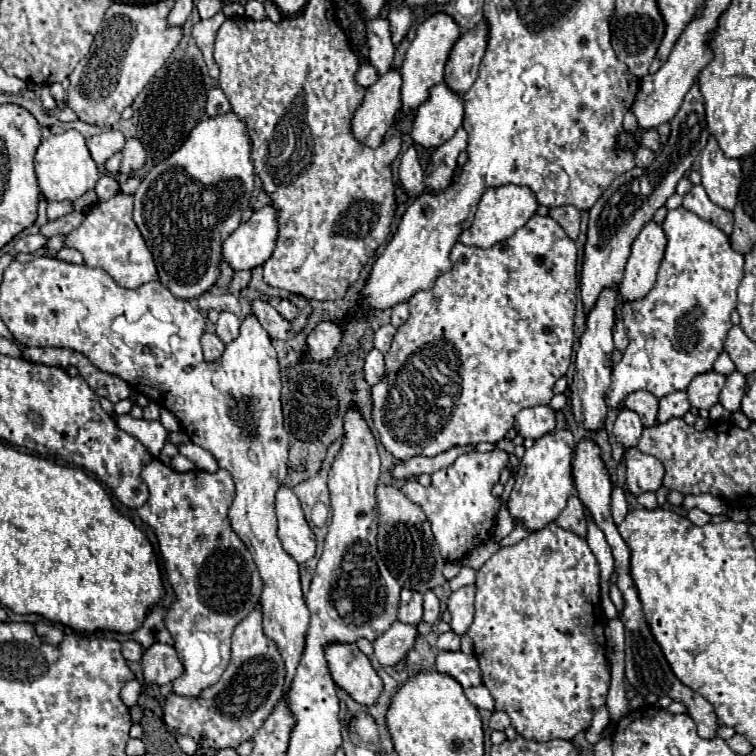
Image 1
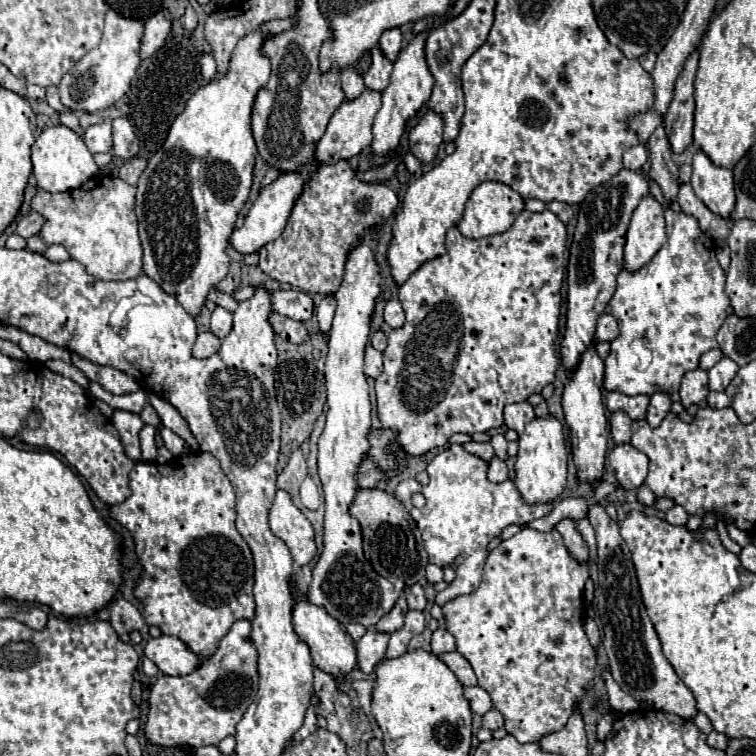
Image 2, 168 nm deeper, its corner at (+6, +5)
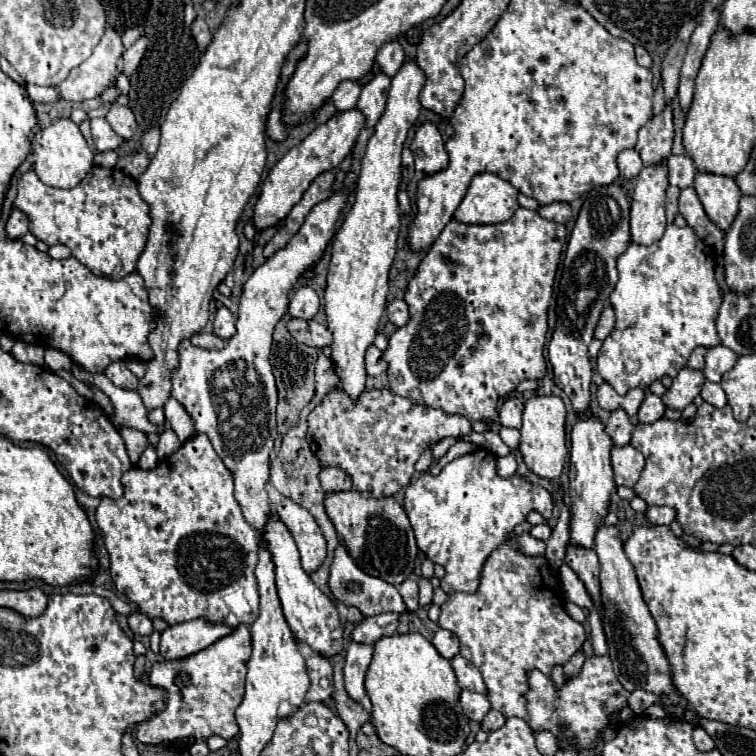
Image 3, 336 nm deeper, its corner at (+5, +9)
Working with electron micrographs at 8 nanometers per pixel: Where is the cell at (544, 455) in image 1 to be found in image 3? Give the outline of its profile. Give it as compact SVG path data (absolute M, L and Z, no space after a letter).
M533 396L525 402L519 450L527 466L541 478L557 480L561 476L567 458L567 446L565 446L565 404L559 396Z

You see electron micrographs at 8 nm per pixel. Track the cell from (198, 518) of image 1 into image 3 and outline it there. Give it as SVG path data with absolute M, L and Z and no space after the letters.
M195 434L191 440L187 440L175 454L171 454L167 460L161 460L155 470L141 470L141 468L131 468L121 476L123 484L123 496L113 500L113 498L101 498L101 504L97 508L97 524L105 542L105 548L109 552L109 564L111 564L111 578L117 588L117 592L125 594L131 602L139 606L139 612L143 612L149 618L163 618L167 624L177 624L177 622L187 622L195 618L207 618L211 622L223 622L229 626L239 626L239 624L253 624L257 614L259 614L259 594L257 594L257 580L255 580L255 564L257 564L257 552L259 552L259 532L247 524L243 518L241 506L237 504L233 496L233 476L223 464L223 460L217 456L213 450L209 438L205 434Z

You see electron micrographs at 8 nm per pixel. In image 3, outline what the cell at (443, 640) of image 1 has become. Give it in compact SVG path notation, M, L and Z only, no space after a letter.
M439 628L439 630L435 632L435 636L433 636L431 642L433 642L433 646L437 648L437 652L439 652L445 660L451 660L453 656L459 654L459 640L457 640L457 636L455 636L453 632L449 632L449 630Z

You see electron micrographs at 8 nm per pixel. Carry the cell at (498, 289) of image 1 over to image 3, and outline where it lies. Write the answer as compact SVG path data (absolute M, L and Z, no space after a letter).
M517 208L515 214L507 222L499 222L499 224L479 226L479 224L463 224L463 222L451 220L443 228L443 232L435 240L435 244L431 246L431 250L427 252L423 262L419 264L417 274L409 284L409 290L405 294L405 302L409 304L409 312L411 312L409 324L403 328L397 328L397 332L389 338L389 348L385 350L385 360L389 364L387 374L389 374L391 390L395 394L407 396L423 406L441 408L447 414L465 416L471 422L483 420L483 418L497 420L499 418L497 416L497 402L503 396L513 392L521 380L541 380L545 376L547 362L543 356L543 348L545 348L545 338L547 338L547 328L549 328L547 326L547 308L549 308L549 300L553 294L555 272L557 272L557 264L559 264L565 240L567 240L567 230L563 224L545 220L535 210L527 210L527 208Z

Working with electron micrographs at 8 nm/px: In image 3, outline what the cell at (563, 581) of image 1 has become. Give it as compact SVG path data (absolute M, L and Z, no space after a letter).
M513 542L503 544L497 548L485 562L481 572L481 584L475 594L455 592L449 600L441 606L439 626L453 632L461 642L461 656L479 668L483 680L489 690L491 708L499 710L503 716L519 716L529 720L525 710L525 692L527 692L527 676L533 668L549 674L555 664L565 664L585 642L585 630L579 622L575 622L565 612L565 596L559 588L557 576L549 572L549 564L545 556L529 558L519 552Z

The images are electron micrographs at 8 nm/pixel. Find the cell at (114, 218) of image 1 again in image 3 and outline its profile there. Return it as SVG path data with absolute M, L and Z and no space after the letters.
M93 166L87 172L87 176L71 190L51 188L51 186L43 184L33 170L29 170L29 172L21 174L17 180L17 198L13 200L13 206L19 208L29 218L29 232L37 240L43 240L47 246L53 246L53 244L69 246L73 256L83 266L87 266L93 274L105 276L111 280L121 280L135 270L137 258L141 256L141 252L147 244L147 234L149 234L149 226L151 226L149 206L139 196L137 182L119 168Z

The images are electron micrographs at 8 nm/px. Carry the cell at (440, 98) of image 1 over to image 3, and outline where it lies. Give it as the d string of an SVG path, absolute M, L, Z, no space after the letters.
M425 122L417 130L409 148L415 156L415 168L427 176L443 170L449 162L449 156L443 146L443 138L441 138L437 126L431 122Z

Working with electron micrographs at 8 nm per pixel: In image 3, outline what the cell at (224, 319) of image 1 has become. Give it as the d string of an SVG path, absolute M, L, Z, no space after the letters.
M225 306L217 310L215 320L213 320L213 330L223 340L229 340L235 334L235 316Z

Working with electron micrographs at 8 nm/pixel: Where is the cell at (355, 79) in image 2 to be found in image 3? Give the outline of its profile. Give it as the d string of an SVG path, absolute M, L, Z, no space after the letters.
M351 80L341 82L341 84L337 86L337 90L333 92L333 104L335 104L335 108L337 108L339 112L355 108L355 104L357 104L357 100L359 100L359 92L361 92L361 88L359 88L357 82L351 82Z

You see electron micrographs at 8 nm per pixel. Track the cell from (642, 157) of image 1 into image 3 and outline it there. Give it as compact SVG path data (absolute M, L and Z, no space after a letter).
M629 148L617 156L617 166L619 166L621 180L633 180L639 174L639 170L643 168L643 162L641 162L639 154L633 148Z

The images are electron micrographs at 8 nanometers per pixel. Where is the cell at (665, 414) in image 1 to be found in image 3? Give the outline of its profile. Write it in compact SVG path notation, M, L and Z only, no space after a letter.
M647 392L639 412L637 412L637 418L641 424L653 424L655 420L663 418L663 412L665 412L665 406L663 406L663 400L651 392Z

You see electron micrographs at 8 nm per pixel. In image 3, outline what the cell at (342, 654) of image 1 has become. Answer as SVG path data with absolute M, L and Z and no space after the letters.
M269 512L269 520L261 532L261 540L265 542L265 548L271 552L271 560L275 564L275 586L277 594L283 606L285 620L293 632L293 636L311 646L321 656L333 656L339 654L343 648L343 626L339 622L339 614L335 604L329 596L325 596L309 578L309 574L301 568L299 550L295 546L295 540L287 526L279 520L275 512Z

